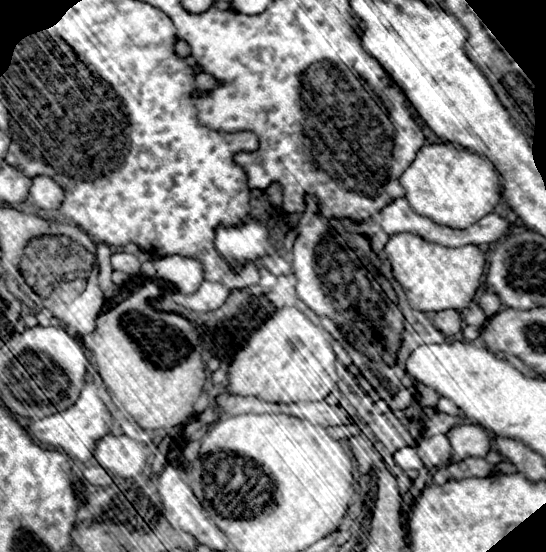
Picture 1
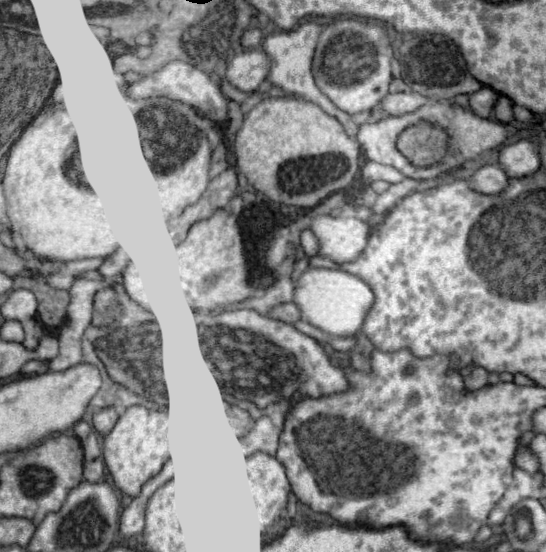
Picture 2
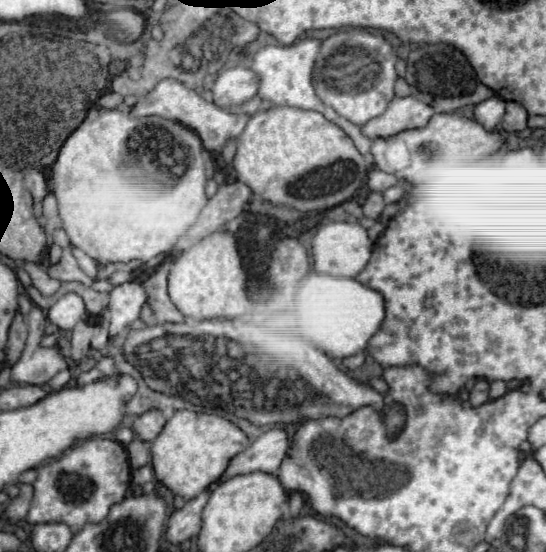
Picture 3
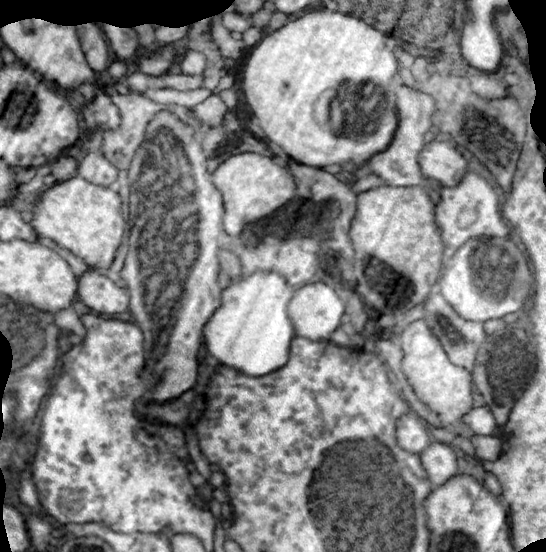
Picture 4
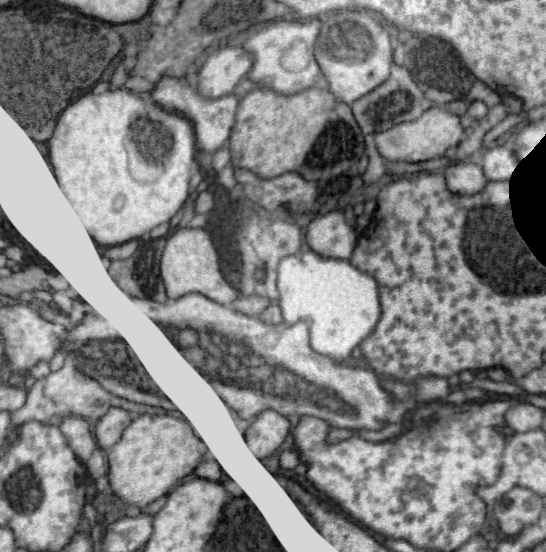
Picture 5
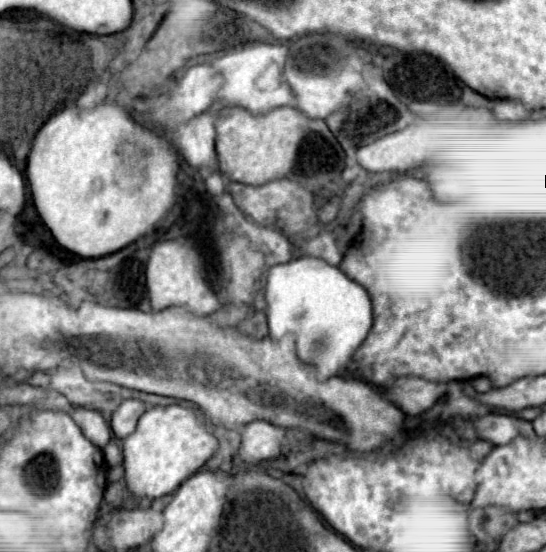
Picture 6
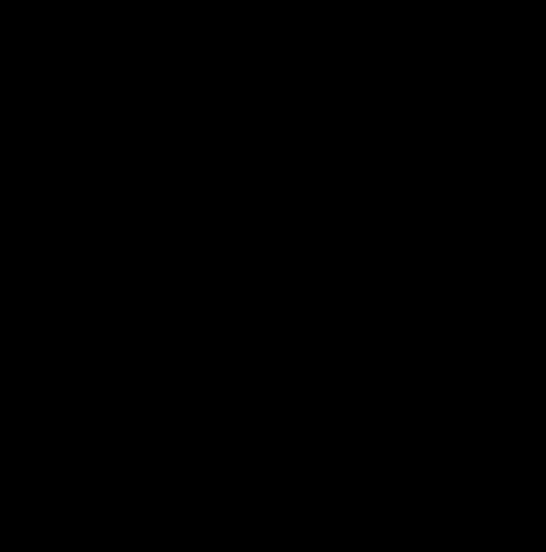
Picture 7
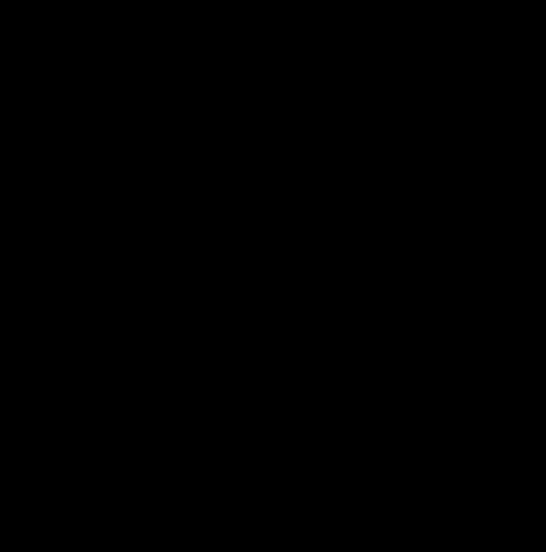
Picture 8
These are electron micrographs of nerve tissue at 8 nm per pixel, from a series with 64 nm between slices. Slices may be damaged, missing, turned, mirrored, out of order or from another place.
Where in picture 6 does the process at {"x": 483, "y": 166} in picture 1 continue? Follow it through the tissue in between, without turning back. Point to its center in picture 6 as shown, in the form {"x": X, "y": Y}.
{"x": 190, "y": 521}

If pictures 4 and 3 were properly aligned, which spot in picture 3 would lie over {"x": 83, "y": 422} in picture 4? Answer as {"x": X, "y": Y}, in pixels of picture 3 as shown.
{"x": 390, "y": 502}

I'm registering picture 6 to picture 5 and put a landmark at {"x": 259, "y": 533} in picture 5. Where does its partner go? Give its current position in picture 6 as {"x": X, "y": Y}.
{"x": 270, "y": 525}

